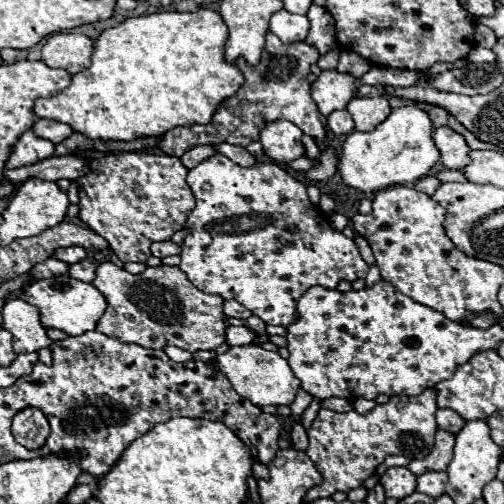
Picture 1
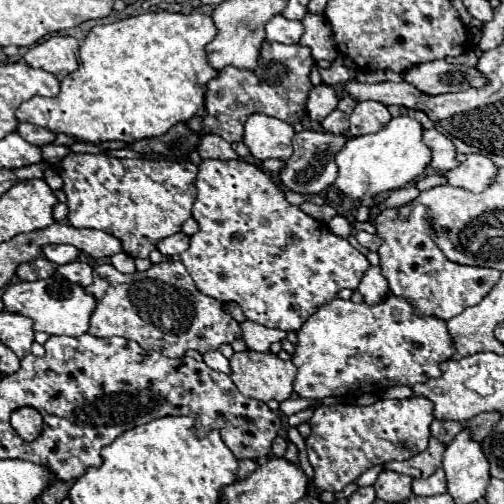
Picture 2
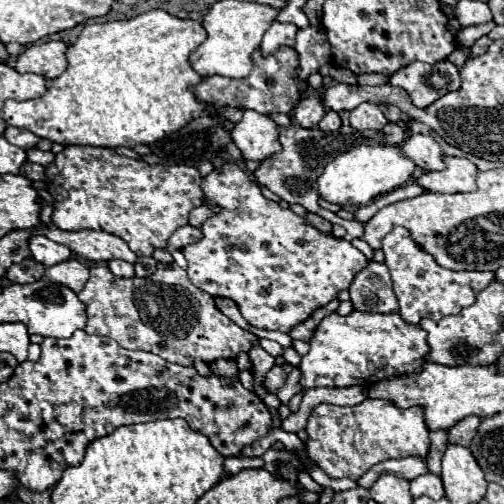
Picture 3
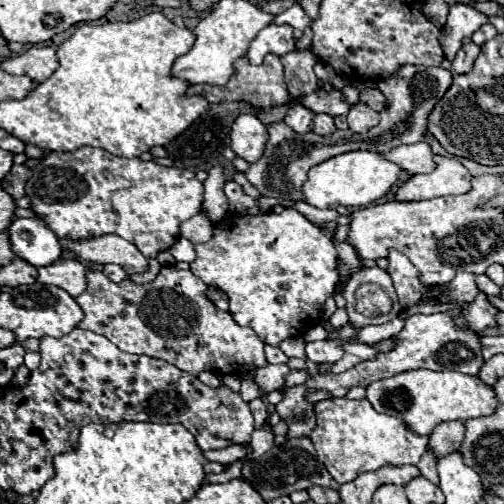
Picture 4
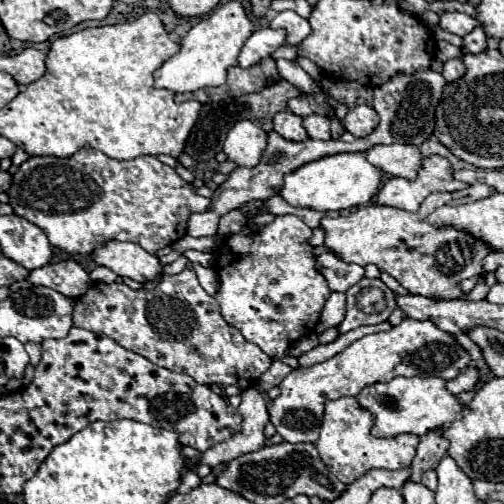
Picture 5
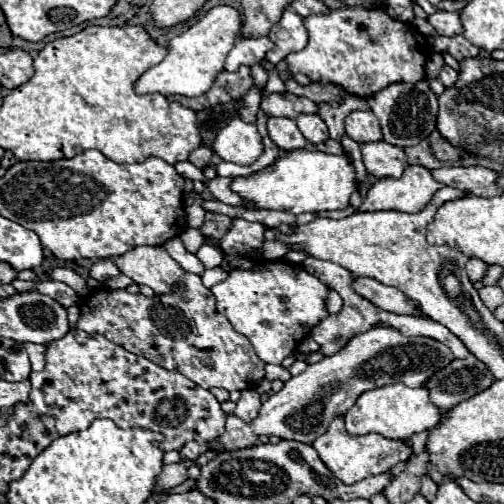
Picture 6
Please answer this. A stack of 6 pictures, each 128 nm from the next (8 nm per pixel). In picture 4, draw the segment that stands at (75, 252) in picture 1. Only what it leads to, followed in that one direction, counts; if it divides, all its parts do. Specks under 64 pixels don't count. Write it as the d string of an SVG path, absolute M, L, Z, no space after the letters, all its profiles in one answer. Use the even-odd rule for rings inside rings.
M14 218L6 232L14 254L36 268L56 262L62 254L58 236L40 218Z

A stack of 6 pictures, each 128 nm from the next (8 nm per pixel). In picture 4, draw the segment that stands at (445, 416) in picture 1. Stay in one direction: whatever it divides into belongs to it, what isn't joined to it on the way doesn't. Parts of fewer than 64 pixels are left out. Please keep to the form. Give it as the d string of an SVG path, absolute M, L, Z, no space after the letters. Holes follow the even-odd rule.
M428 450L422 458L420 458L420 462L416 464L418 468L420 468L420 474L424 476L424 478L428 478L430 482L434 482L434 484L438 484L438 472L436 472L436 458L432 456L432 452Z

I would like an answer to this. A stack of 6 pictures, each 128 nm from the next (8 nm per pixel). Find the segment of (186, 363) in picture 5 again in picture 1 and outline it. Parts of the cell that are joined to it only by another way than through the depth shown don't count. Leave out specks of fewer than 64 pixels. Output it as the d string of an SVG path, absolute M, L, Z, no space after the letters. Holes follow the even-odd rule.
M104 262L98 266L92 284L108 302L104 316L96 324L96 330L106 336L152 350L164 350L166 346L192 346L184 348L188 352L216 350L226 342L228 324L224 322L222 298L200 292L178 266L148 266L142 274L130 274L112 262ZM168 304L172 304L172 308L168 308Z

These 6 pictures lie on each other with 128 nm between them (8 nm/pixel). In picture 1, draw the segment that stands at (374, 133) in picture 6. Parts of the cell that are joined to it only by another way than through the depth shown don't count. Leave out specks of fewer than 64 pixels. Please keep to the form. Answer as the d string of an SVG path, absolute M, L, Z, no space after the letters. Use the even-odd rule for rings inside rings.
M378 96L378 98L352 98L346 110L352 114L354 130L372 132L380 122L388 118L392 108L384 96Z

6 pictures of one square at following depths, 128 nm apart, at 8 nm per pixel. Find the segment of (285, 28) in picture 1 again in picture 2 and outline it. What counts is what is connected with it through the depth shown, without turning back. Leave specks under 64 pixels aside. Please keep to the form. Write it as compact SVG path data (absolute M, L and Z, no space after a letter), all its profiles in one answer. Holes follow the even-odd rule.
M274 16L266 24L266 42L298 44L302 34L304 34L304 24L296 20L286 20L284 16Z

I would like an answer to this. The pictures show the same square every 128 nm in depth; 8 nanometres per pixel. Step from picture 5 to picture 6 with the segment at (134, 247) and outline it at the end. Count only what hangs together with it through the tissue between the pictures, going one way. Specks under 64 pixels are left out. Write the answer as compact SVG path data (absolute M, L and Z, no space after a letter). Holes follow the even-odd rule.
M140 246L118 256L116 266L136 284L150 286L154 294L172 294L184 282L184 270L162 246Z

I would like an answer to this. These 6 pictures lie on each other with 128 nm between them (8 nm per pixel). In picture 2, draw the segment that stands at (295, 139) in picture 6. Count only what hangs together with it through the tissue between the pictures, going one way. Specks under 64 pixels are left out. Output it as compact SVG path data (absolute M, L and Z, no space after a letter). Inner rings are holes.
M328 84L314 86L310 92L310 98L306 102L308 118L322 122L324 116L328 116L338 106L338 100L340 100L340 96L336 94L336 90L332 86L328 86Z

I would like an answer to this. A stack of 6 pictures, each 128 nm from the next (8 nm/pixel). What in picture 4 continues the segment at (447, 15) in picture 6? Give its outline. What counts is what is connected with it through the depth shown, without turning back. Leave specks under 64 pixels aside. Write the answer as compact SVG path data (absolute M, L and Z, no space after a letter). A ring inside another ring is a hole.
M454 4L450 6L448 12L448 22L446 22L440 38L444 56L453 60L463 43L460 42L466 36L472 36L480 26L484 26L488 18L480 12L476 12L472 6L466 4Z

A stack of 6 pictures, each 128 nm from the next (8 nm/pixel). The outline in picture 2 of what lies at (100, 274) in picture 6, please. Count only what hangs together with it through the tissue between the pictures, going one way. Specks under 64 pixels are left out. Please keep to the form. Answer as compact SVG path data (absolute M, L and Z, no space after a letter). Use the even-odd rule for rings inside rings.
M125 252L110 257L110 263L123 274L131 274L136 271L135 259Z

